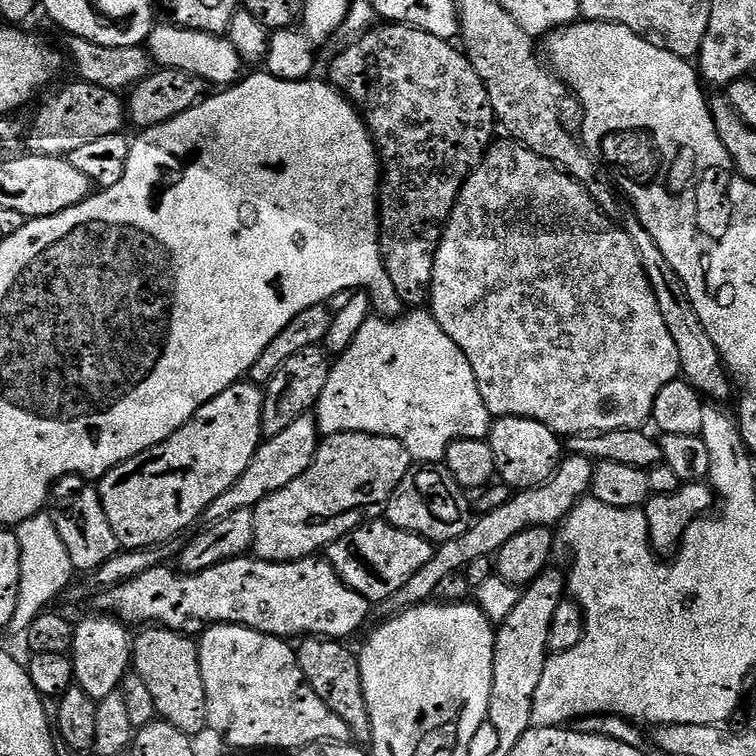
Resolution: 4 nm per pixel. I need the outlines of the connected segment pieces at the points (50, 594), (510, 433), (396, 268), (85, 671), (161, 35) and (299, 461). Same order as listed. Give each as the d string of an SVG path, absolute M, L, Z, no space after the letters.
M42 511L29 520L23 520L15 529L16 537L22 550L20 567L20 610L14 614L11 627L17 628L20 634L27 633L34 618L49 607L55 596L63 597L66 589L73 583L74 569L70 554L66 554L66 542L58 534L55 519L47 511Z
M521 416L493 419L487 444L493 451L495 475L513 490L533 488L554 474L562 459L562 440L542 422Z
M384 22L365 32L353 44L356 44L353 48L348 48L341 56L333 58L330 83L343 96L348 97L349 102L356 107L356 111L364 119L364 125L368 127L368 132L372 136L372 143L376 145L376 154L380 158L378 215L380 218L380 257L384 263L382 271L388 275L387 283L390 287L392 286L393 294L402 303L408 304L404 306L416 310L429 303L428 285L432 283L434 258L436 257L440 240L444 236L444 227L448 224L450 214L454 210L460 188L468 181L468 175L479 166L484 153L488 151L493 143L494 137L492 135L498 132L498 121L492 109L490 94L486 90L484 79L480 77L478 70L474 70L474 66L468 60L467 55L457 45L457 49L455 48L455 43L442 38L434 38L434 34L426 34L426 30L411 28L409 24Z
M115 615L88 616L76 624L72 643L72 665L76 671L75 683L86 694L103 698L114 694L120 687L132 664L132 641L129 625L121 622Z
M171 22L157 23L148 35L146 41L149 56L160 68L173 68L189 72L205 85L220 84L216 86L231 86L241 79L242 61L238 50L230 46L230 42L223 35L215 32L199 32L189 28L180 28Z
M312 414L297 418L288 429L282 430L282 434L267 437L257 448L242 478L238 478L238 482L234 482L234 486L230 486L226 494L210 502L210 506L203 514L203 519L215 522L226 518L226 514L234 514L234 510L253 509L258 502L262 502L270 494L282 490L282 486L290 486L290 482L294 482L298 474L306 474L306 470L314 462L316 452L320 449L321 439L320 428L316 424L315 415Z

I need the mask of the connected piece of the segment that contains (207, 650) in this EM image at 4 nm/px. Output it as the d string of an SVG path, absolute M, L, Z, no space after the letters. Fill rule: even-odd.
M214 624L212 627L206 628L203 632L199 633L198 647L200 649L202 686L206 686L208 727L213 728L222 736L229 749L293 748L293 750L299 750L305 748L310 742L318 742L319 740L347 741L349 739L348 731L346 730L346 722L342 722L342 718L338 718L338 714L334 714L334 710L330 710L330 706L326 706L326 702L322 702L322 698L318 698L318 694L314 694L314 690L310 690L310 686L306 682L306 678L298 666L295 647L293 647L287 639L271 636L270 634L262 634L258 630L247 628L246 626L238 626L237 624Z

